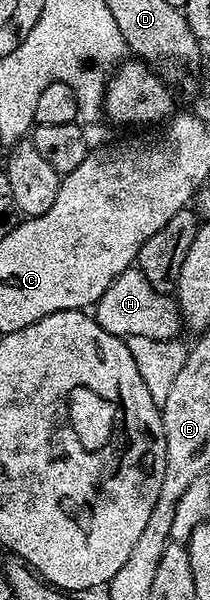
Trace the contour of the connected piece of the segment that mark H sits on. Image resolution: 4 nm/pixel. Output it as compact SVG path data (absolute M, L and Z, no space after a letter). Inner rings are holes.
M133 265L121 277L101 293L101 297L93 305L93 318L109 333L120 337L149 337L160 341L171 341L181 331L181 316L179 304L166 291L153 289L145 277L145 273L139 271L138 266Z

